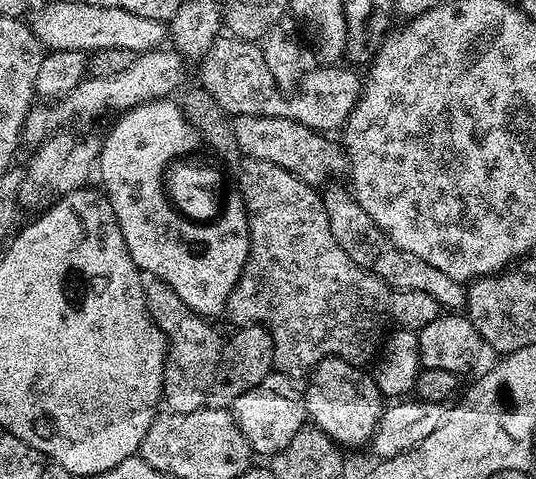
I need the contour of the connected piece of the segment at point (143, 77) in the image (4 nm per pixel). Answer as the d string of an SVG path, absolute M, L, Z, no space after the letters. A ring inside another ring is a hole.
M157 48L137 53L132 59L130 68L126 68L126 72L118 72L118 76L106 76L105 78L85 77L59 103L61 106L40 104L44 106L37 105L28 111L28 119L24 121L23 141L25 143L32 142L31 144L43 142L50 132L59 127L56 125L63 118L70 117L71 114L96 114L99 110L123 112L133 110L136 106L142 105L143 102L153 102L155 98L168 98L172 96L172 93L175 95L181 89L180 65L182 65L182 59L175 50Z

